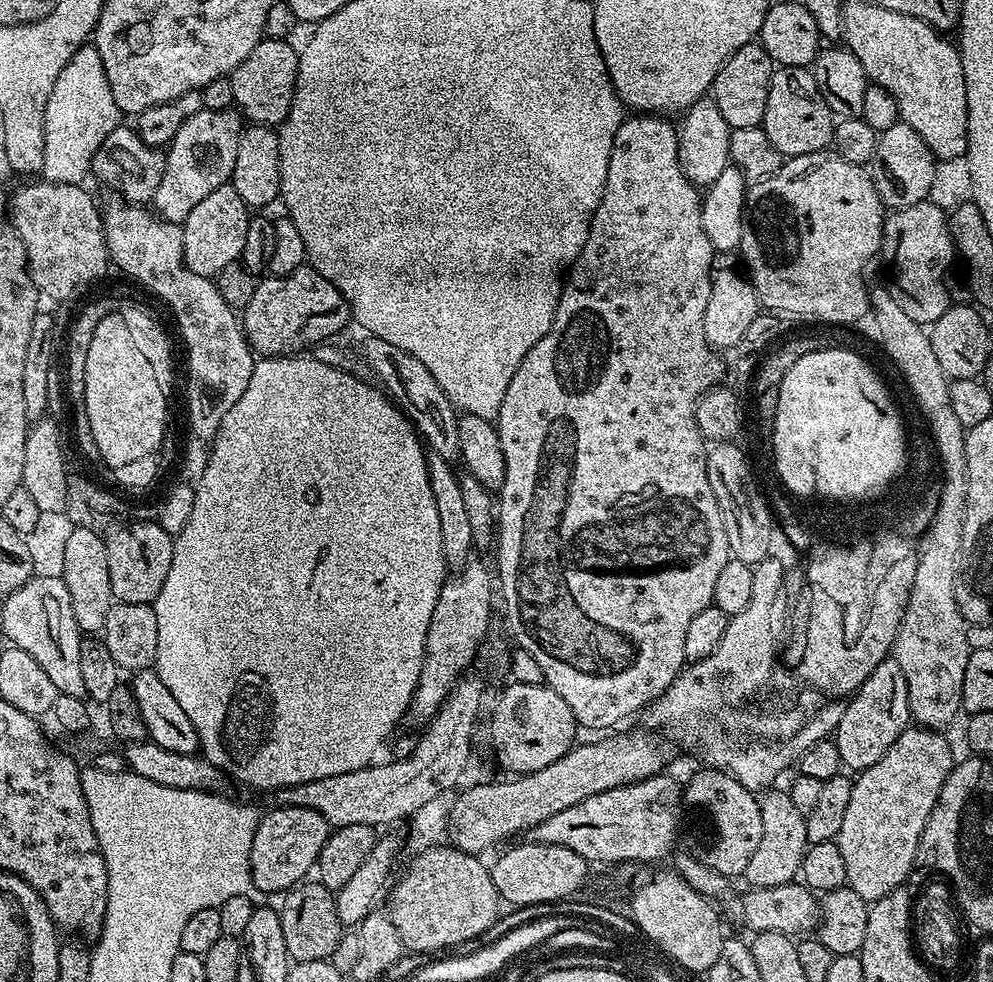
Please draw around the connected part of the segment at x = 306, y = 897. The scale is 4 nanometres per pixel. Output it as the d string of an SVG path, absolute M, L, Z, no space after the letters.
M318 882L308 883L289 889L278 910L288 957L295 963L328 960L344 933L344 926L338 918L335 895Z

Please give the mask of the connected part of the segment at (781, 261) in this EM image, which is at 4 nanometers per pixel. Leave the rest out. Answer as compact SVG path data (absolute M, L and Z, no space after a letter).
M825 150L814 154L802 154L785 159L778 174L765 180L757 180L747 189L744 197L744 221L742 222L742 242L739 255L744 255L744 264L752 285L756 287L756 296L765 309L777 314L794 316L813 316L824 324L852 324L855 320L863 321L870 311L870 288L864 285L864 267L872 260L872 255L879 253L884 239L886 209L880 202L880 195L873 182L869 169L862 164L846 162L835 150Z

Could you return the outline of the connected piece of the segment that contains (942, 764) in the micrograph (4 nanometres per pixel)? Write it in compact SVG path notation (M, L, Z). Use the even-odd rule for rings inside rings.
M910 726L897 738L894 746L890 746L890 750L886 750L886 754L874 762L874 766L863 769L853 779L850 803L846 805L846 819L834 843L842 850L842 859L846 862L847 887L852 888L858 898L869 902L882 898L890 894L890 890L901 887L907 881L904 880L907 876L913 875L920 836L953 765L950 746L943 731Z

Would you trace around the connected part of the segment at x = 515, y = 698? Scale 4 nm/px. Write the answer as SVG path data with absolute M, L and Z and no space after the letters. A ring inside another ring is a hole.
M509 683L509 688L492 704L492 713L488 716L488 744L496 755L496 760L508 774L523 774L542 770L550 762L558 762L577 743L578 725L570 706L547 684Z

